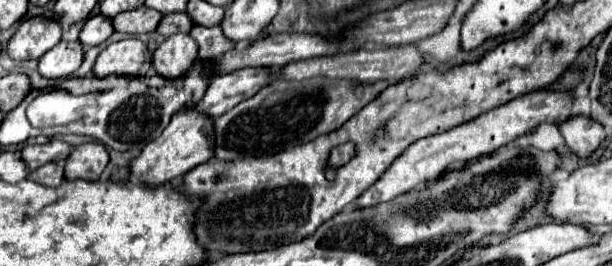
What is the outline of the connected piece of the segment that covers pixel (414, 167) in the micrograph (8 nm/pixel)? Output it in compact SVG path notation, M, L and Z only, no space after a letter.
M533 91L533 93L527 93L525 97L519 97L517 101L513 99L505 105L497 107L495 111L487 111L469 123L463 123L449 131L425 137L425 139L409 145L403 151L403 155L399 155L393 161L393 165L381 175L381 179L377 179L377 183L373 183L363 195L359 195L355 199L355 207L363 209L363 207L375 207L377 203L393 201L395 197L415 189L417 185L439 177L447 167L461 165L469 159L497 151L499 147L505 147L505 145L513 143L515 139L531 133L541 123L551 123L551 121L561 123L571 117L571 103L573 103L573 95L557 95L553 91Z

